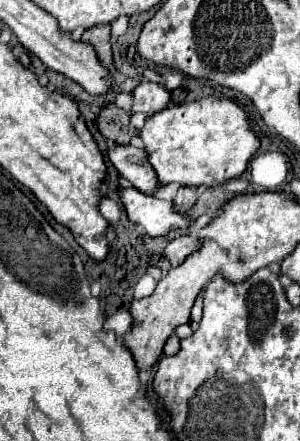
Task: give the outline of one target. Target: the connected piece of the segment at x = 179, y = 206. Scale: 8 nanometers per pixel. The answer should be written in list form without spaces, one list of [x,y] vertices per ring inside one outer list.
[[[179,188],[179,192],[177,192],[177,196],[175,196],[175,200],[173,200],[173,204],[175,204],[175,210],[179,212],[179,214],[187,214],[189,212],[189,208],[195,204],[195,200],[197,200],[197,188]]]

